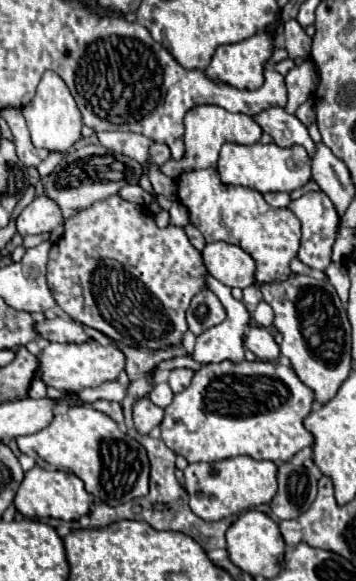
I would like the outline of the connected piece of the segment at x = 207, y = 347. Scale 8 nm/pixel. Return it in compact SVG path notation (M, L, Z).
M211 275L207 277L207 287L219 297L219 301L223 303L225 311L227 311L227 317L223 323L207 329L203 335L197 337L197 343L195 343L195 351L193 351L193 359L201 365L207 365L207 363L223 363L225 359L227 361L233 361L233 363L239 363L245 359L245 335L247 335L247 329L251 327L251 313L247 309L247 305L243 301L237 301L233 299L231 295L231 289L223 283L219 283L217 279L213 279Z

